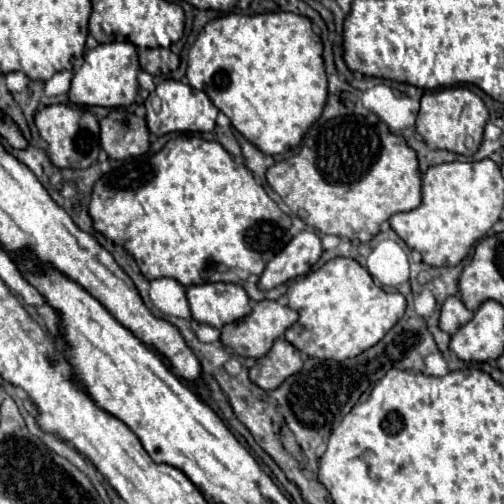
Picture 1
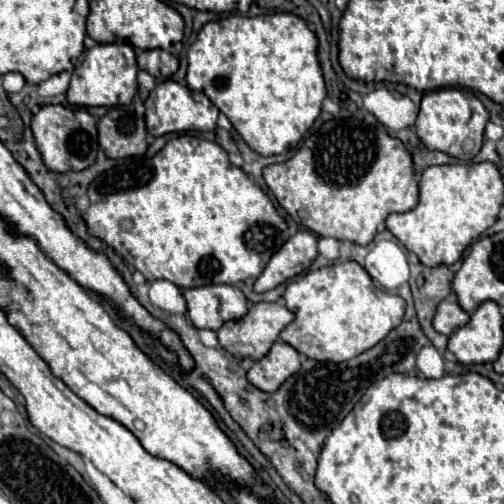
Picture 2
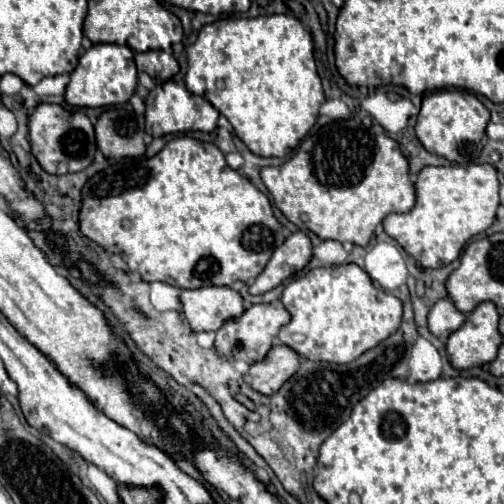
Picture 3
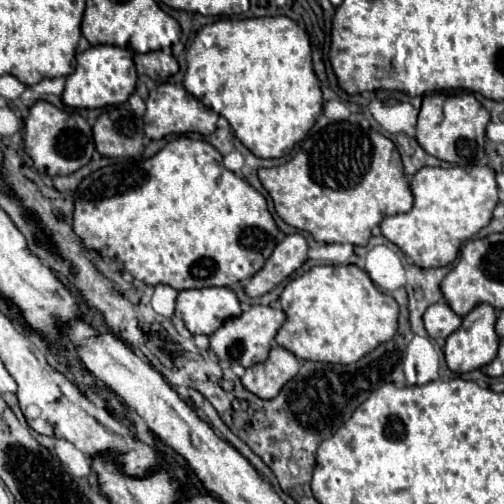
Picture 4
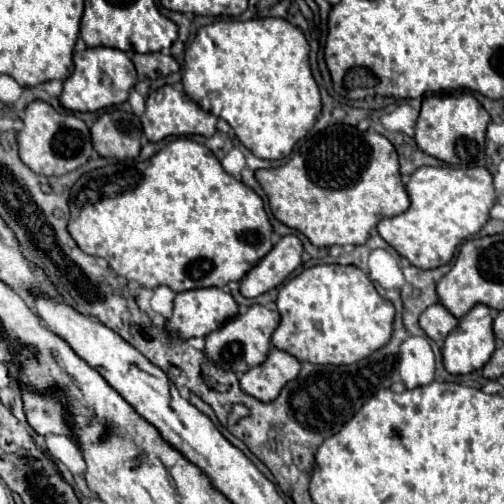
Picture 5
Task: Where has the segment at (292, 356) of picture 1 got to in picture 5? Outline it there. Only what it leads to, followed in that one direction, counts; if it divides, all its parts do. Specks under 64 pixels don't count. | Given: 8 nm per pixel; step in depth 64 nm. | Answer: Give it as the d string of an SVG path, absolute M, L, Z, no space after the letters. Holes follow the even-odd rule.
M270 348L268 358L262 364L250 368L240 378L240 388L260 402L272 402L274 398L278 398L286 382L298 376L298 372L300 362L294 356L284 350Z

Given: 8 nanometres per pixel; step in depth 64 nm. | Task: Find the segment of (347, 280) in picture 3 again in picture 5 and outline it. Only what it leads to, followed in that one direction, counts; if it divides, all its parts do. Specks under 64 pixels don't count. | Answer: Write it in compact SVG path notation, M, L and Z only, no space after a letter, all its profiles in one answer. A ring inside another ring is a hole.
M322 264L286 282L276 298L280 324L272 334L278 350L310 364L354 364L382 348L392 334L394 306L382 298L366 272L356 266Z

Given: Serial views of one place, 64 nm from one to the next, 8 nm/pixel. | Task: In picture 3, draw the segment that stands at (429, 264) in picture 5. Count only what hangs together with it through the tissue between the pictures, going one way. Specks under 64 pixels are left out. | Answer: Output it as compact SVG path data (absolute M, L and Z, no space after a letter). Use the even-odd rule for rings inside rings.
M453 163L450 166L422 168L416 182L414 182L416 206L406 214L386 216L382 222L384 232L390 238L394 238L406 250L406 254L410 254L422 268L442 268L460 256L460 250L464 248L464 244L472 236L484 232L494 222L494 214L496 214L496 208L500 204L498 186L500 186L498 174L496 174L496 168L492 164L460 166L460 164Z

